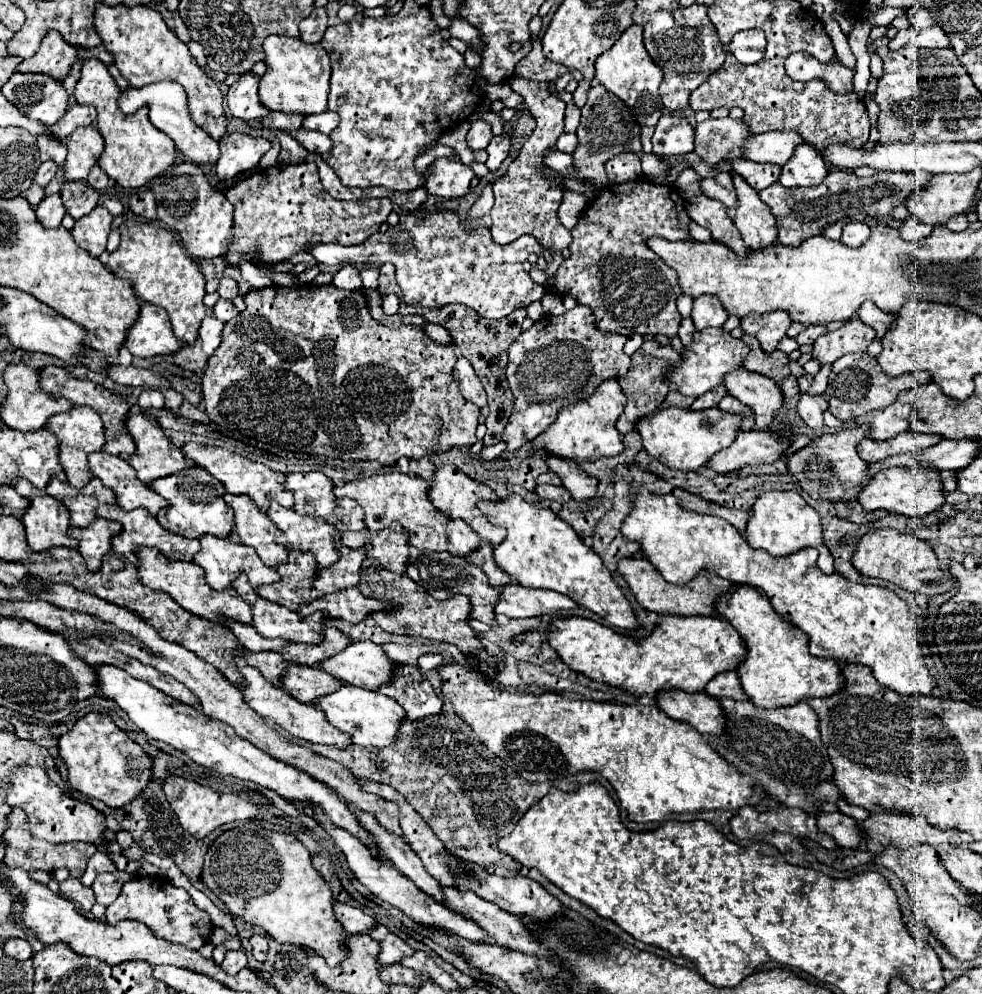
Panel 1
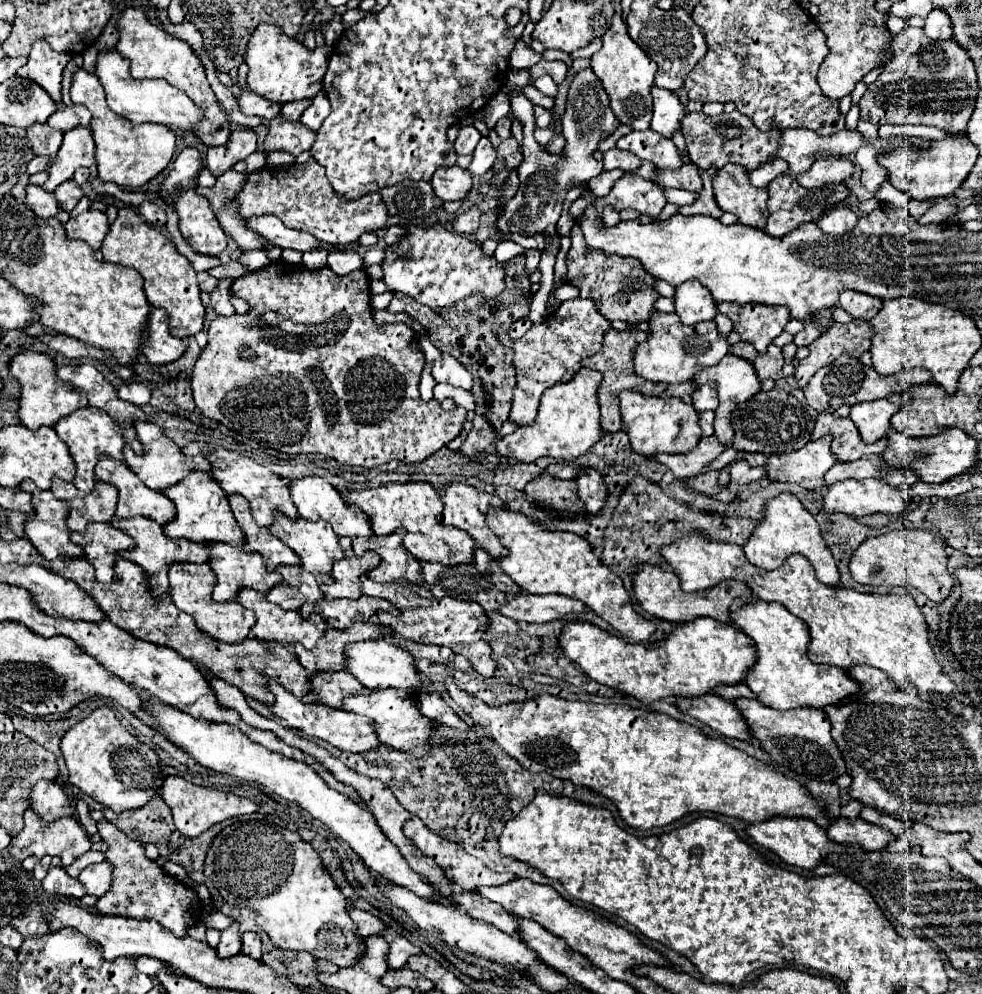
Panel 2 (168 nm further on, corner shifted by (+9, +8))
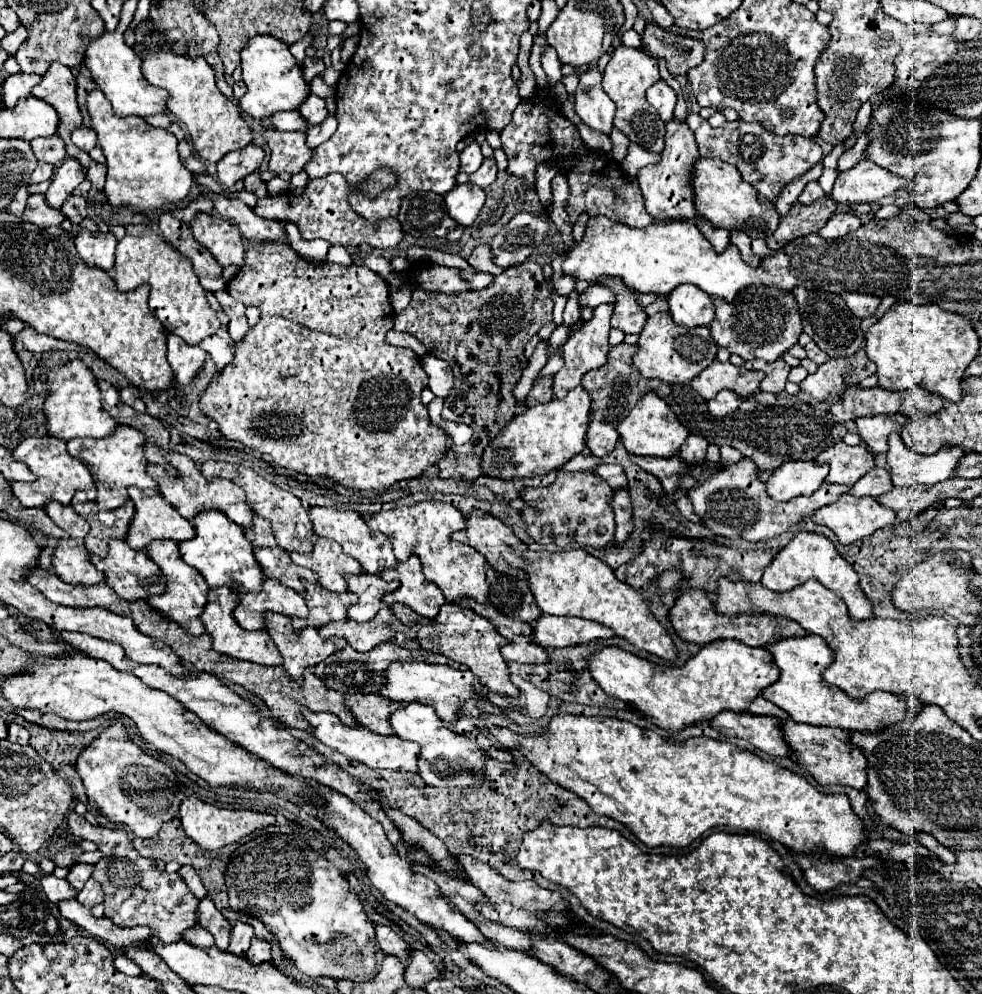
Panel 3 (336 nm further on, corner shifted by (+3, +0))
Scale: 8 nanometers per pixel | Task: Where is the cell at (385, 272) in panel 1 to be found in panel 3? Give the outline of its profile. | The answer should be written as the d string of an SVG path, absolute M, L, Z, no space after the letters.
M522 262L518 266L510 266L500 276L496 276L494 284L484 290L474 290L458 296L446 296L446 294L426 294L424 290L414 290L412 300L406 310L398 312L394 316L394 330L408 332L416 336L426 348L428 354L446 360L454 370L454 388L450 396L444 402L442 416L452 422L464 422L474 430L474 436L464 446L454 446L452 462L450 464L450 452L438 462L440 478L478 478L482 474L480 460L484 448L490 444L496 434L500 434L510 420L516 416L518 402L514 398L514 388L528 366L528 360L524 358L524 346L526 342L544 326L552 322L552 300L548 292L548 284L542 278L542 266L536 262Z

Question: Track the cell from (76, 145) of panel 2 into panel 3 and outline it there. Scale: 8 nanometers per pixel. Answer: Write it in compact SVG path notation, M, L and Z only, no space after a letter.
M66 158L54 178L52 178L52 184L46 192L46 200L52 208L60 208L62 202L72 194L72 190L86 178L86 172L82 170L82 164L76 160L76 158Z

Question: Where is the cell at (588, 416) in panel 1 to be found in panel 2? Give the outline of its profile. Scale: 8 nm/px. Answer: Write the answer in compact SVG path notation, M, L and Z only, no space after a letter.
M582 368L570 382L548 388L540 398L540 408L534 422L516 428L514 434L498 438L496 452L516 462L534 462L540 456L554 456L570 462L586 454L602 438L600 410L596 398L596 388L600 382L602 376L596 370Z

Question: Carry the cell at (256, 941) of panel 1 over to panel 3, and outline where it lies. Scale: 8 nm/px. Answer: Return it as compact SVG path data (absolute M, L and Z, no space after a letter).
M254 938L254 940L252 940L252 946L250 946L248 954L246 954L246 958L248 958L250 962L254 962L254 964L260 964L260 962L270 960L270 942Z

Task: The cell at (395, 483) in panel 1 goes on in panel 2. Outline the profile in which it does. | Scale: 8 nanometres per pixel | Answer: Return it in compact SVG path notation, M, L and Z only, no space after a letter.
M408 482L408 484L386 484L380 488L368 490L354 490L348 492L346 502L356 504L362 512L368 514L372 522L372 530L378 536L394 534L396 530L404 528L406 538L404 546L420 560L420 562L440 562L444 566L458 566L458 564L472 564L474 562L474 540L472 536L464 534L464 530L456 530L452 526L440 524L440 514L444 504L440 500L438 490L426 482Z

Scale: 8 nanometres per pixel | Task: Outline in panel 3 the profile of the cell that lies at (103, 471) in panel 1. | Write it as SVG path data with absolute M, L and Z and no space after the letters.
M142 490L142 500L134 500L136 514L130 520L124 542L134 550L144 550L156 538L174 542L194 538L194 526L182 518L156 490Z

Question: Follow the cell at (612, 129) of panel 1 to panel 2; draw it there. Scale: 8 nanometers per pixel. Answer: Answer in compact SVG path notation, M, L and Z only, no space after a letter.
M590 68L576 72L576 76L572 78L572 124L580 124L580 128L572 126L572 134L566 132L568 142L564 148L564 156L560 156L560 158L554 154L532 152L532 140L524 140L524 160L518 170L520 188L516 192L516 196L502 206L502 214L496 224L498 232L504 236L510 236L510 234L522 234L522 236L546 234L546 236L550 236L550 242L546 248L550 253L542 253L538 267L539 270L542 270L540 290L534 294L534 300L530 304L528 318L532 320L532 324L542 324L548 316L546 302L548 302L550 290L554 286L554 262L556 262L556 254L560 250L560 236L556 230L556 222L562 212L564 194L574 184L586 184L590 178L594 178L602 172L602 170L598 170L598 162L592 158L592 154L598 148L598 142L618 128L616 116L612 114L612 110L608 106L608 96L606 96L600 80L596 78L596 74Z

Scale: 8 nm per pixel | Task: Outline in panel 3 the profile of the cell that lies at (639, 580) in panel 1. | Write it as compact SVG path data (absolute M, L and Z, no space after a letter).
M694 588L694 590L682 590L682 594L676 598L674 606L670 608L668 620L676 634L682 640L694 642L694 644L708 644L718 638L736 638L748 646L766 646L774 640L786 638L786 636L804 636L806 630L798 626L796 622L790 622L788 618L774 618L774 614L738 614L738 618L728 618L726 614L720 614L714 610L710 598L706 592Z

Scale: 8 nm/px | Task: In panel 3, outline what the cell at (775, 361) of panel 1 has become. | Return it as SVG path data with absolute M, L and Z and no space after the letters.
M778 358L772 364L762 362L762 360L748 360L748 362L744 362L744 368L748 368L748 370L762 370L766 376L760 382L760 390L774 392L774 394L784 390L784 384L786 384L788 372L790 372L790 366L782 358Z

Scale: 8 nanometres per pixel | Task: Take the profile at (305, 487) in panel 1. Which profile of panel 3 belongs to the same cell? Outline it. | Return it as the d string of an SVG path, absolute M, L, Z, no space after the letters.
M312 506L310 512L308 512L308 518L310 518L310 522L314 526L314 532L318 536L334 538L344 548L344 554L356 558L364 566L366 572L378 574L380 570L390 568L390 566L396 564L390 540L382 532L372 532L366 526L366 522L360 518L358 512L354 512L354 510L340 510L340 508L332 508L332 506Z

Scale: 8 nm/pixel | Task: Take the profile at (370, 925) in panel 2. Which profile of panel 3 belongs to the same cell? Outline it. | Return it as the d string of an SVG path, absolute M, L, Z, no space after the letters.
M376 924L376 942L378 942L378 946L380 946L380 950L384 954L394 954L402 962L408 962L410 948L408 948L408 944L398 934L394 934L392 928Z

